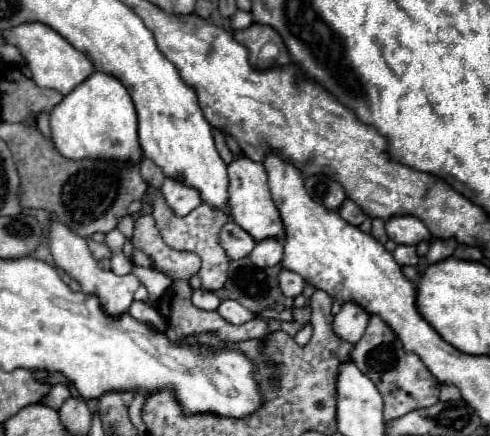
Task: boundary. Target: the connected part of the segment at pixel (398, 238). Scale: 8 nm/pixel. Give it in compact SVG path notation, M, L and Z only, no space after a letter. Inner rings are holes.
M414 216L390 218L386 222L386 232L388 232L390 240L394 240L396 244L404 244L404 246L416 246L424 240L430 240L430 232Z

